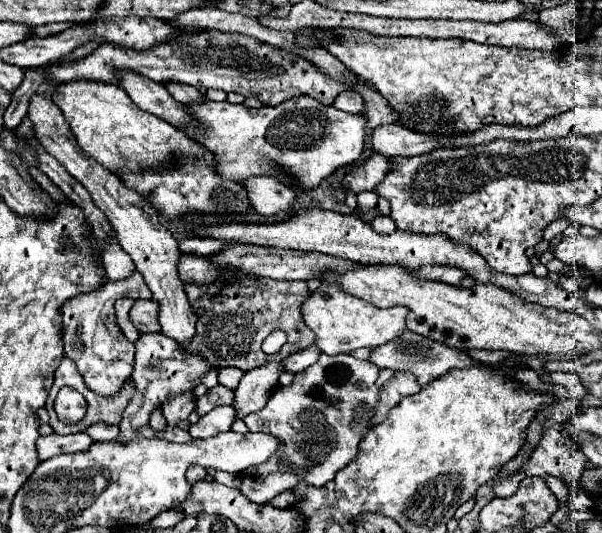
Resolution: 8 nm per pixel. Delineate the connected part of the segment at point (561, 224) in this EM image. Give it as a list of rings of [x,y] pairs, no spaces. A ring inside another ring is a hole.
[[[563,217],[563,219],[557,219],[555,223],[551,223],[551,225],[547,227],[547,231],[545,231],[543,239],[551,243],[551,241],[553,241],[553,237],[555,237],[557,233],[563,233],[571,223],[573,223],[573,219],[565,219],[565,217]]]

